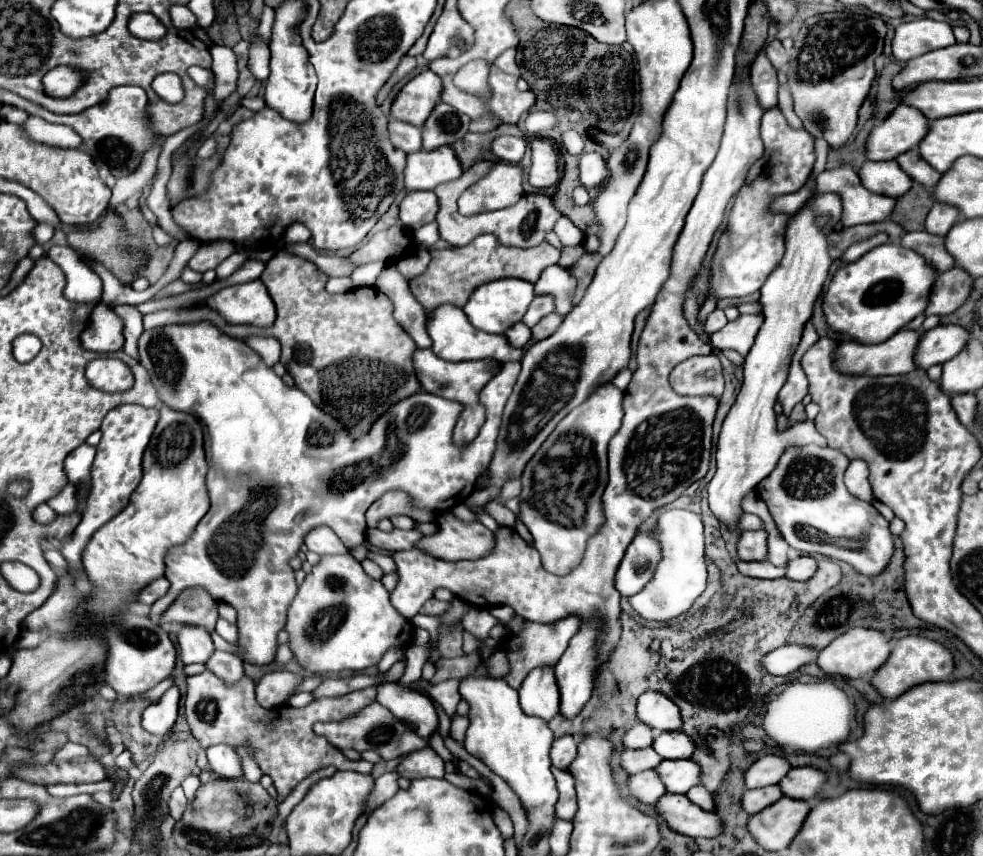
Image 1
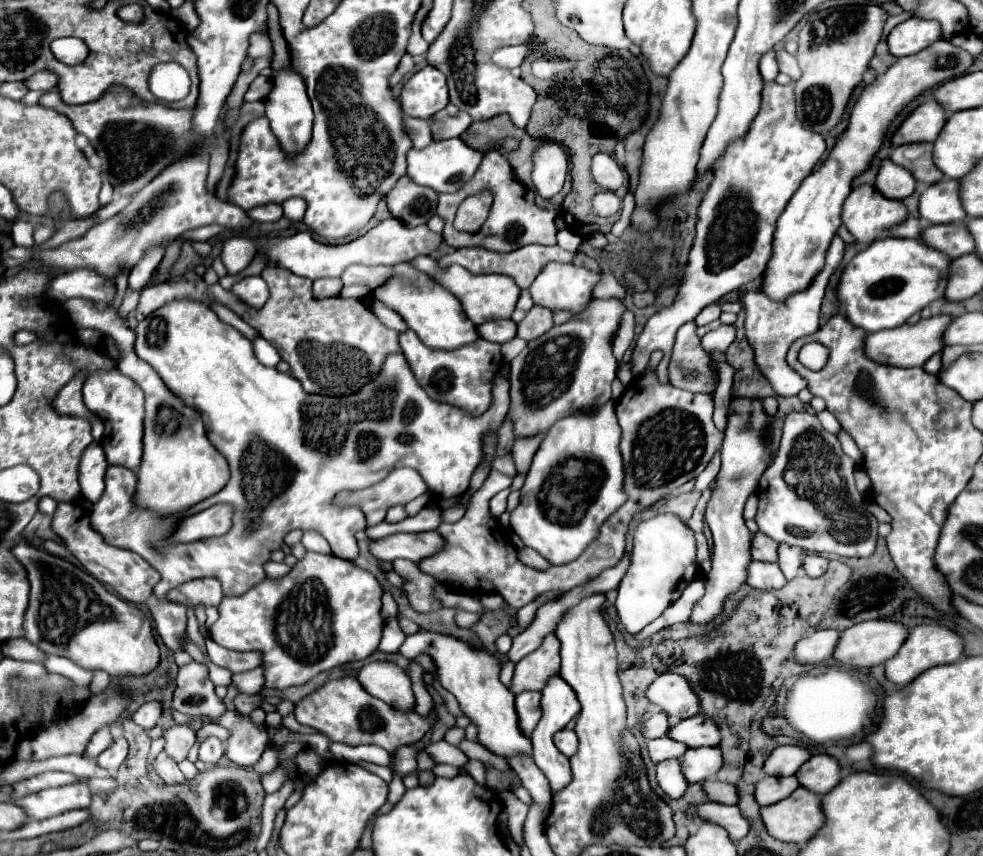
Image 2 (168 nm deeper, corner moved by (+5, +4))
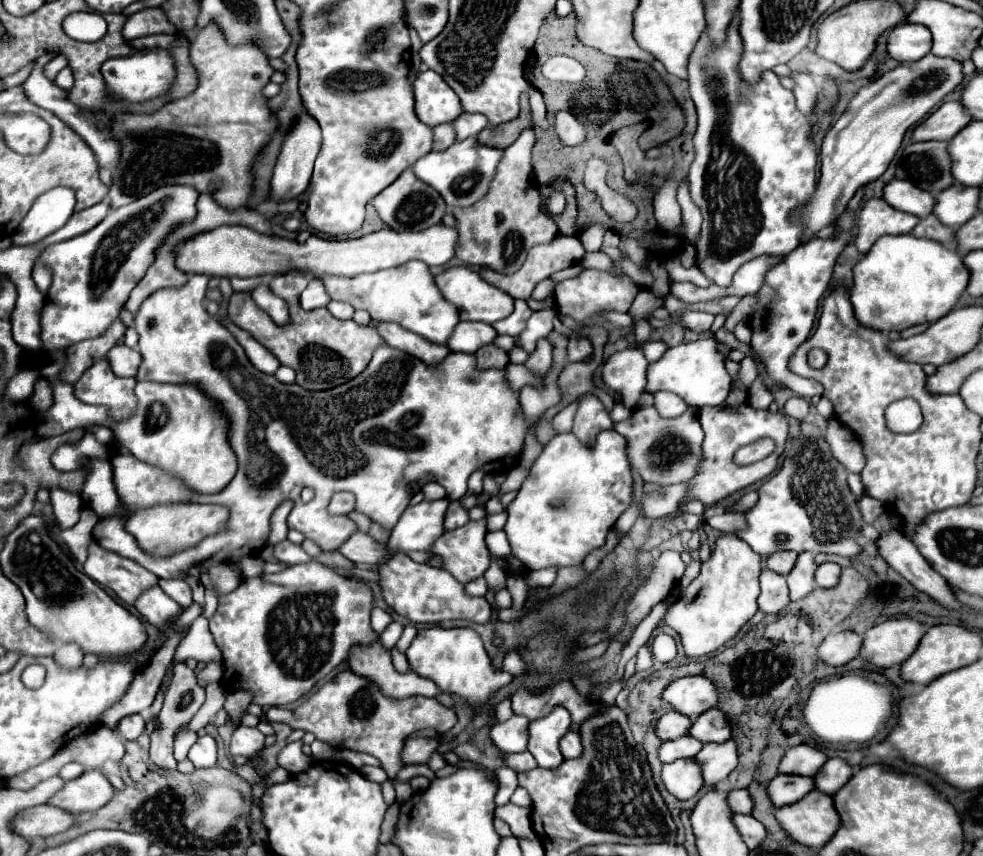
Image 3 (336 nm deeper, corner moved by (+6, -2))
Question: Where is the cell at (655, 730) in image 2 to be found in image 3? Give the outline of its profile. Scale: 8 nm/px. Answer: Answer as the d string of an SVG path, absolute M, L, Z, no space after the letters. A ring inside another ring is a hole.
M672 709L658 719L656 733L658 733L660 739L668 741L668 739L678 739L678 737L686 735L690 727L692 727L692 719L686 717L686 715L680 715L678 711Z

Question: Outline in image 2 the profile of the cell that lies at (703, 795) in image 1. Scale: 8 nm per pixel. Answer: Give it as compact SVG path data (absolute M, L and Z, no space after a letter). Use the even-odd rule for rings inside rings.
M705 781L703 791L705 791L707 799L713 803L723 803L723 805L735 805L737 803L735 785L719 783L719 781Z

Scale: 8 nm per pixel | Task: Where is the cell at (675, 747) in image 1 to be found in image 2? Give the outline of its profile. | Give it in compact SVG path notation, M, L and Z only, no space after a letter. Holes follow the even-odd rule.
M701 715L675 723L673 727L669 727L667 737L673 741L679 741L683 745L689 745L689 749L715 747L717 741L721 739L717 735L717 727L713 725L713 721L709 721L707 717L701 717Z

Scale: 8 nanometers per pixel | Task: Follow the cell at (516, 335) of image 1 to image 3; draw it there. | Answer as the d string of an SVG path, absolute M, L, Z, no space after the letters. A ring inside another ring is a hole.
M462 321L454 327L446 347L450 351L462 351L462 353L476 353L482 345L492 343L496 337L496 331L486 323L470 323Z

